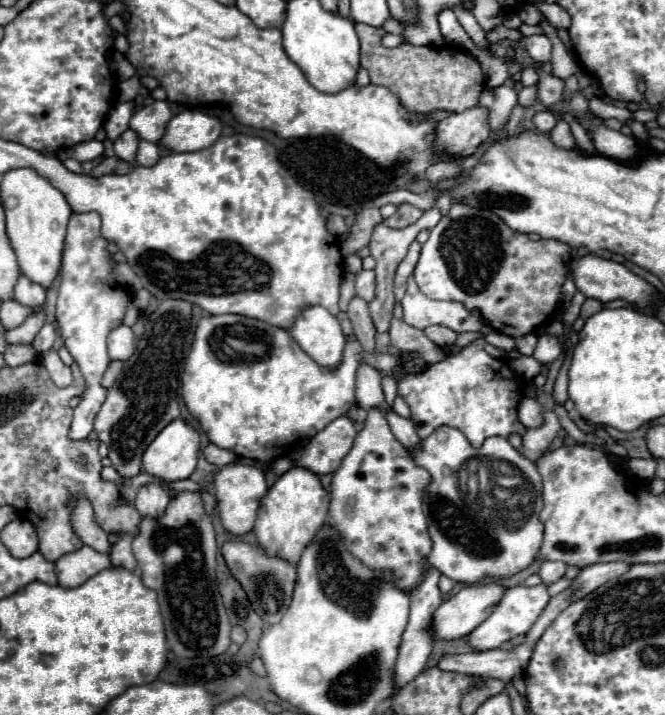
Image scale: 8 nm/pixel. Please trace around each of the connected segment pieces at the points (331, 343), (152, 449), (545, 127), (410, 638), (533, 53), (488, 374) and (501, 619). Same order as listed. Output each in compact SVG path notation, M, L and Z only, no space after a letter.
M311 306L309 310L303 310L289 334L321 368L335 372L341 364L347 336L343 334L339 320L323 306Z
M177 418L165 426L143 454L143 470L165 482L185 480L197 466L199 432Z
M543 110L543 112L537 112L533 116L533 124L537 126L539 132L547 134L547 132L551 132L557 126L557 116L551 114L551 112L547 112L547 110Z
M429 570L427 572L427 578L425 582L413 592L411 596L411 614L409 614L409 624L407 624L407 630L403 632L403 640L401 640L401 646L399 646L399 656L397 656L397 662L395 662L395 668L393 668L393 684L395 684L395 690L403 688L405 684L409 684L411 680L415 680L421 672L423 672L423 666L431 654L431 648L433 648L433 636L429 634L429 626L431 626L431 614L435 612L435 608L443 602L443 594L439 592L437 588L437 580L439 580L439 572L437 570Z
M543 34L525 38L525 48L527 48L529 56L539 64L545 64L551 60L551 42Z
M477 338L475 342L467 344L459 352L447 354L441 362L425 366L419 374L401 372L401 376L397 380L397 394L411 408L411 420L413 420L417 436L421 440L425 440L439 426L451 426L451 428L461 430L465 434L465 438L471 442L471 446L475 446L475 448L483 446L485 438L491 438L491 436L507 438L511 434L521 434L521 436L525 434L527 428L519 422L519 416L517 416L517 408L521 404L521 392L517 388L519 378L507 362L491 358L483 346L485 346L485 340Z
M515 586L515 588L507 588L501 596L501 600L495 604L493 612L487 616L487 620L477 626L469 636L467 636L467 644L475 650L475 652L485 652L485 650L495 650L499 648L503 642L519 636L519 634L527 634L527 630L533 626L533 622L539 618L539 614L543 612L543 608L549 602L549 594L547 594L547 586Z

